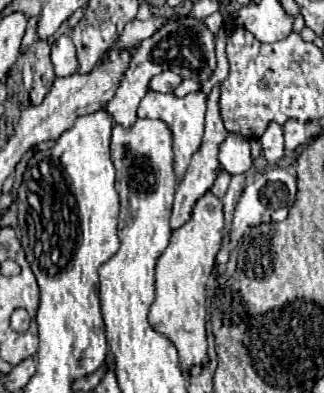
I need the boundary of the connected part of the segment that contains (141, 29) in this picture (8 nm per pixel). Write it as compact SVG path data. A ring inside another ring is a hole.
M152 16L152 18L146 20L146 22L132 20L132 22L126 24L126 28L124 28L122 36L118 38L116 46L118 46L118 48L132 50L132 48L138 46L142 40L150 38L150 36L152 36L162 24L166 24L166 22L168 22L168 18L156 18L156 16Z

